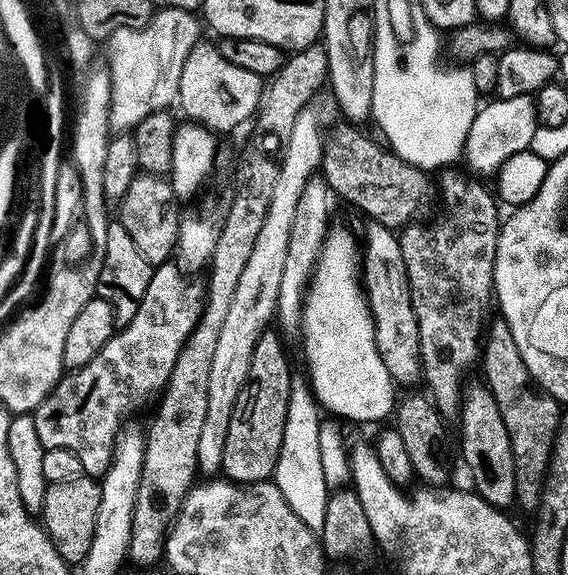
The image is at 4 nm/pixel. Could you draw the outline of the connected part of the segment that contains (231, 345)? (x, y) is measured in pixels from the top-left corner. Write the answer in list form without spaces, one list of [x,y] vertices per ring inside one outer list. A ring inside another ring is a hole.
[[[319,91],[305,107],[300,110],[288,146],[283,150],[278,172],[278,182],[273,190],[266,218],[261,226],[253,250],[247,259],[243,273],[237,281],[237,287],[231,299],[225,321],[219,331],[207,381],[208,403],[205,421],[198,440],[198,467],[208,474],[216,473],[222,467],[225,435],[228,431],[229,418],[237,393],[245,382],[249,372],[250,357],[257,340],[268,329],[277,311],[281,274],[287,258],[287,248],[291,226],[295,216],[297,201],[308,180],[320,169],[325,151],[325,136],[320,126],[336,125],[338,101],[332,93]],[[315,171],[315,173],[313,173]],[[271,320],[271,322],[270,322]]]

